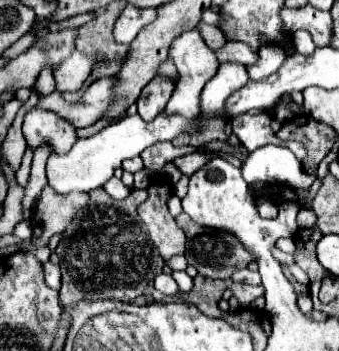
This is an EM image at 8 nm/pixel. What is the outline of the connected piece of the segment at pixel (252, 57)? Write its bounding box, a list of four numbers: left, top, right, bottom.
[217,41,259,65]

